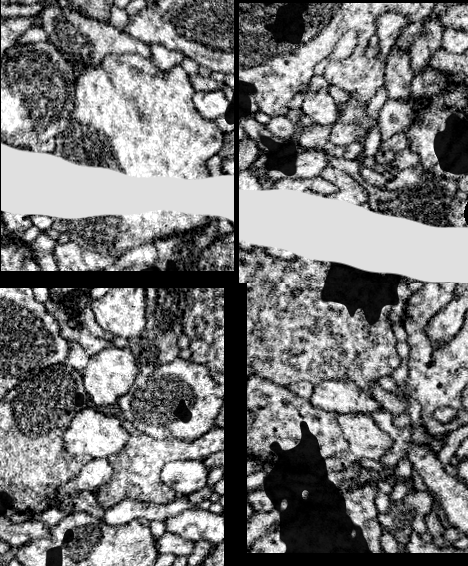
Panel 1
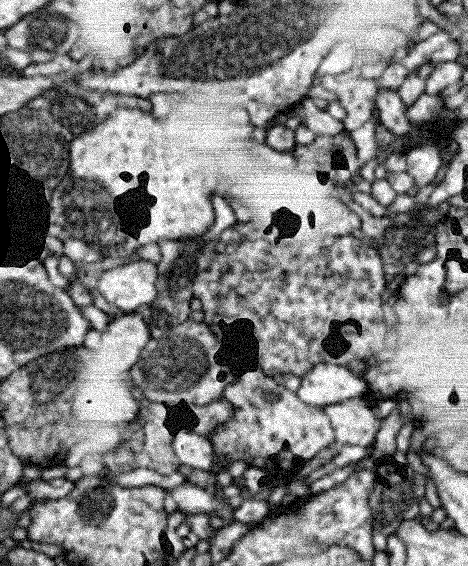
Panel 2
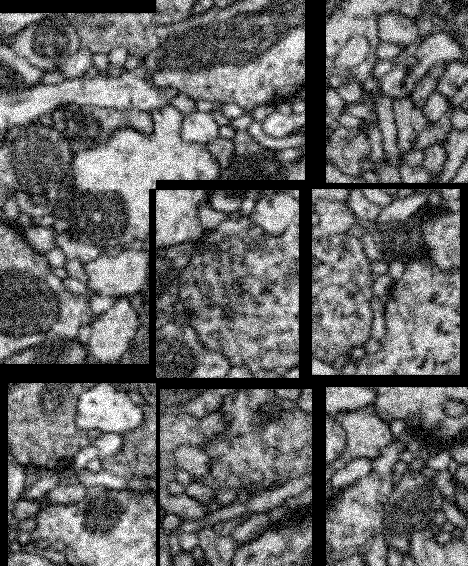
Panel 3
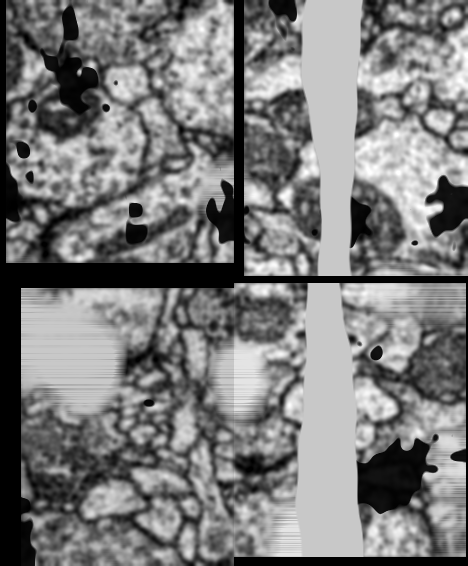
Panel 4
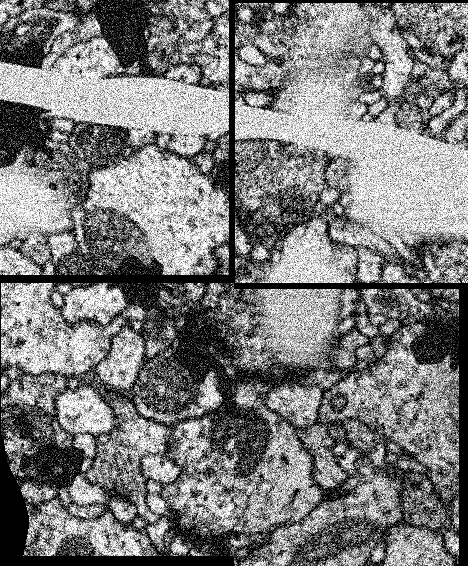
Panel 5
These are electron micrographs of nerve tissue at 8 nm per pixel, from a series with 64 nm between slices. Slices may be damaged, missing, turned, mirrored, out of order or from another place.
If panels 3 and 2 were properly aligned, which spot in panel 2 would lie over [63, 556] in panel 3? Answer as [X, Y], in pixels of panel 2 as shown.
[55, 551]

